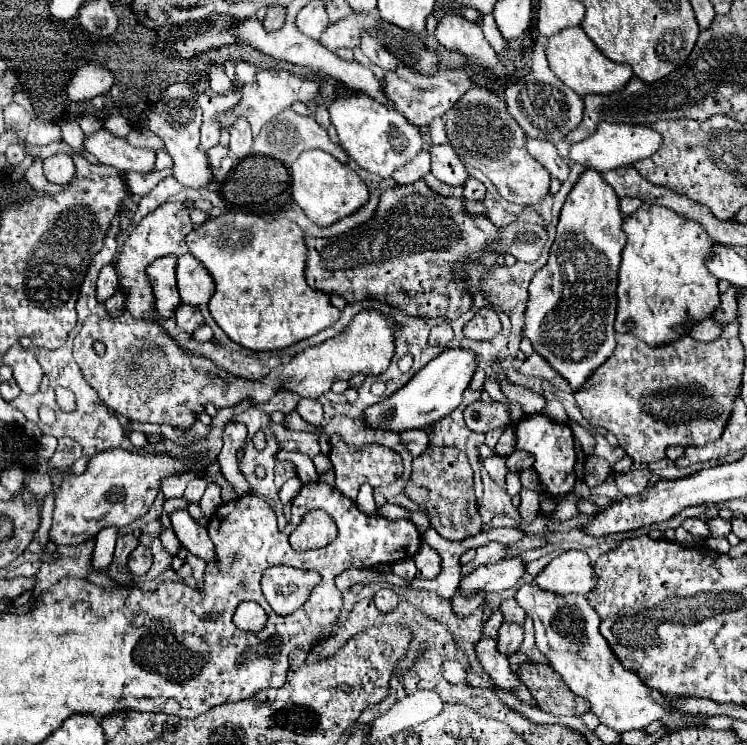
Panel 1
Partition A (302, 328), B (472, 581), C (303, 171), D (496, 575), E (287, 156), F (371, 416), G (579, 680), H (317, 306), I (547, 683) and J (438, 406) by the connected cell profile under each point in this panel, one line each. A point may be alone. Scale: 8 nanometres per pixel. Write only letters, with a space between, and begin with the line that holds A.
A H
B D
C
E
F J
G
I

